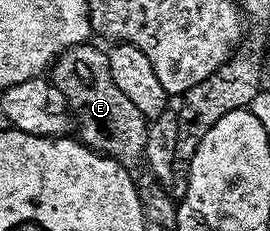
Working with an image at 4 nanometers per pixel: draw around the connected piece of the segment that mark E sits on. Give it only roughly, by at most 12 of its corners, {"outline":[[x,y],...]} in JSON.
{"outline":[[91,41],[59,52],[49,79],[78,138],[143,159],[149,120]]}

